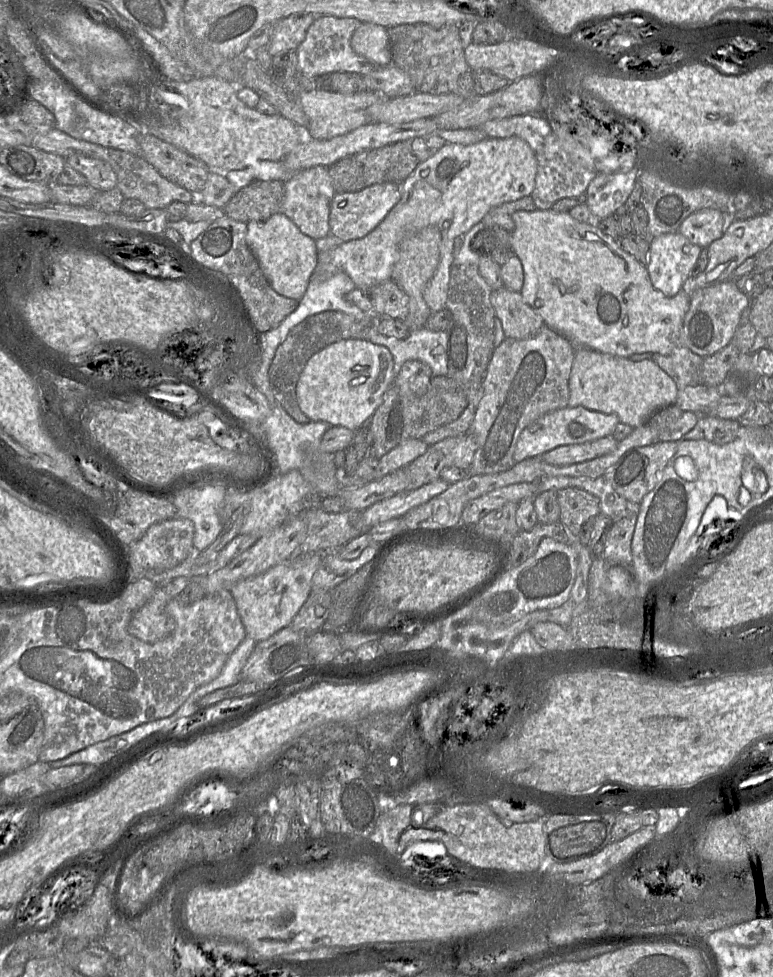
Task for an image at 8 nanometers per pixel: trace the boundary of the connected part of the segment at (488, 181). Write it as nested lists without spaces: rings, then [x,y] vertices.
[[[517,136],[488,137],[472,145],[446,143],[432,157],[419,162],[416,169],[401,183],[400,201],[374,230],[363,238],[343,242],[333,250],[318,255],[316,273],[332,276],[337,271],[343,271],[349,275],[356,287],[370,289],[391,279],[393,267],[399,259],[399,245],[406,236],[417,233],[427,226],[436,226],[441,232],[440,259],[435,274],[424,290],[423,297],[432,312],[441,311],[446,308],[448,297],[450,271],[454,260],[454,239],[465,235],[493,208],[531,195],[537,169],[537,159],[533,150],[526,141]]]

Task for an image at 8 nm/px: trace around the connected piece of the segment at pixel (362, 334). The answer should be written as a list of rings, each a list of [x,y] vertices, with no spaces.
[[[324,311],[307,317],[296,325],[278,346],[269,368],[269,381],[274,396],[279,405],[295,421],[301,424],[309,423],[310,418],[302,412],[296,399],[296,385],[307,361],[327,345],[340,340],[368,340],[377,331],[377,318],[356,319],[340,311]]]

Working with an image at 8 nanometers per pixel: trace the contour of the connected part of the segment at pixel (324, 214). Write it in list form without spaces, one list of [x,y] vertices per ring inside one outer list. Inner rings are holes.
[[[319,165],[298,171],[284,183],[284,186],[285,192],[280,212],[292,220],[303,234],[314,240],[329,235],[331,233],[329,225],[330,205],[336,193],[328,167]]]

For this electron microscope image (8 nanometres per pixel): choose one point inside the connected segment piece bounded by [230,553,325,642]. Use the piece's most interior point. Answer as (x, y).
(266, 603)

